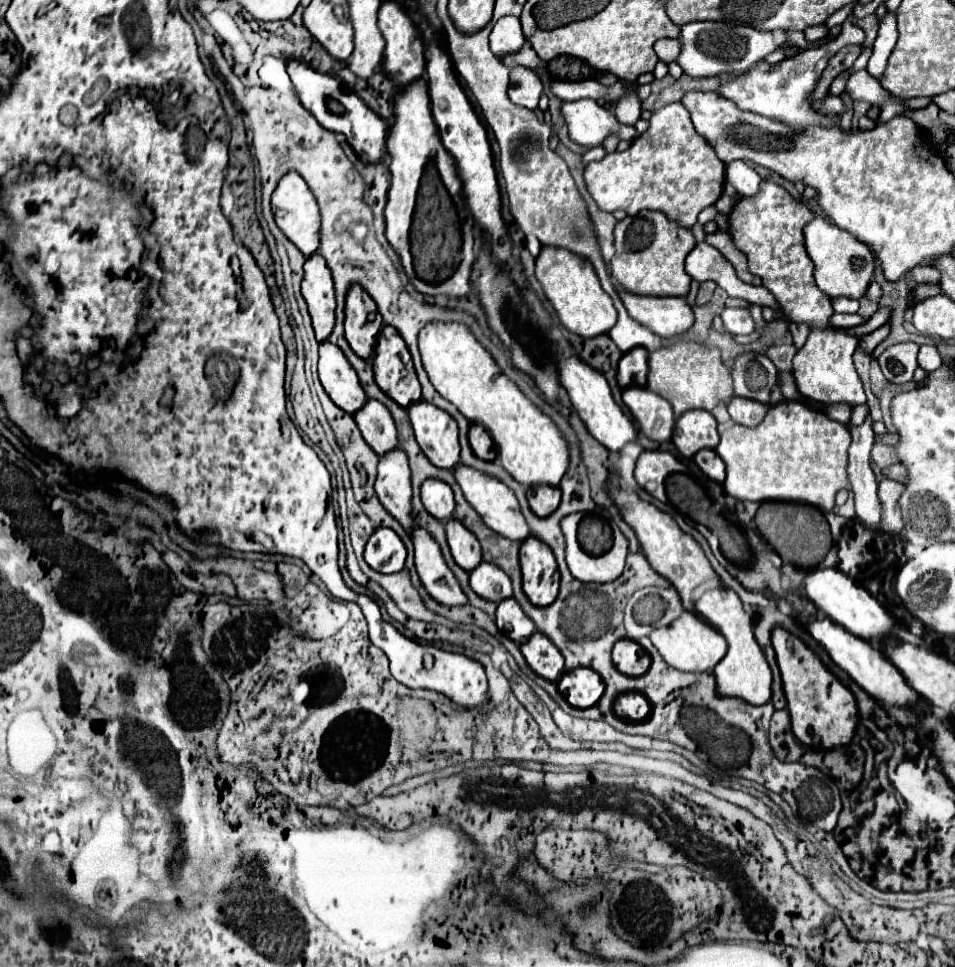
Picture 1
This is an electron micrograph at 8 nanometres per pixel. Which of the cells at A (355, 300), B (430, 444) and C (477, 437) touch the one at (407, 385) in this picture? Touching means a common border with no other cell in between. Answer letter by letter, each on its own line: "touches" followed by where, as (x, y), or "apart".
A: touches (376, 342)
B: touches (414, 402)
C: apart

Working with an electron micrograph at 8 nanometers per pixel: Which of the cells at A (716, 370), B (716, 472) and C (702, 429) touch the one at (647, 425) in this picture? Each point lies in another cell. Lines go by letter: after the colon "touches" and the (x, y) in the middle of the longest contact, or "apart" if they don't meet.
A: touches (664, 398)
B: apart
C: touches (673, 429)

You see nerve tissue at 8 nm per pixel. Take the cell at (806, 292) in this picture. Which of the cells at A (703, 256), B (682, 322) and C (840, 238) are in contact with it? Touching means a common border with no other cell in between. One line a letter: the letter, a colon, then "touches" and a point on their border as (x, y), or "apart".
A: touches (776, 301)
B: apart
C: touches (812, 260)

